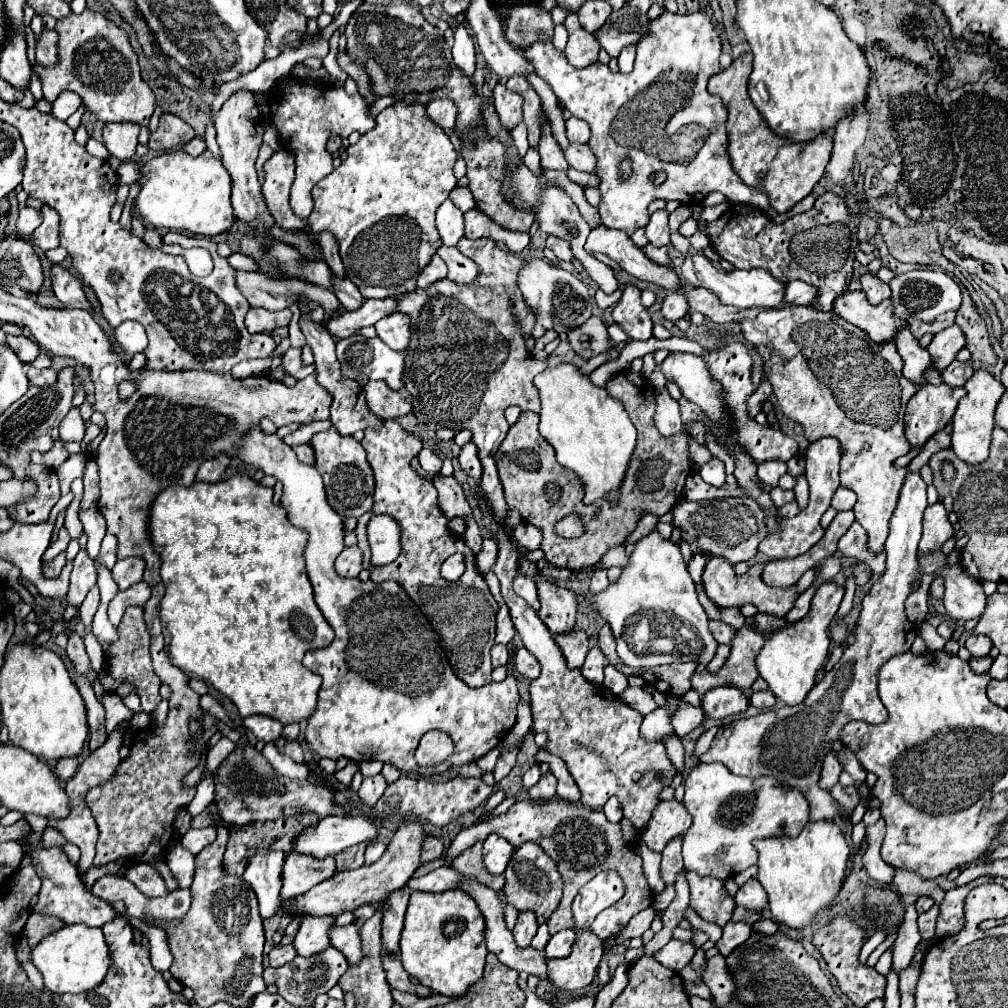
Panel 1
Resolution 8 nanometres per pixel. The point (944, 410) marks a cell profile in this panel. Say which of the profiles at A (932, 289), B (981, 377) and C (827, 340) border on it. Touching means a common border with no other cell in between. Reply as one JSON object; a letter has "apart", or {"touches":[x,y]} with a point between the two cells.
{"A":"apart","B":{"touches":[959,402]},"C":{"touches":[904,418]}}

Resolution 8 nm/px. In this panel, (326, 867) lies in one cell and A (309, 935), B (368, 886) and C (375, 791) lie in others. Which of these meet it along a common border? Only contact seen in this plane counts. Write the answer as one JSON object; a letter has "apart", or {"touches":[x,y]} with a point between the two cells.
{"A":"apart","B":{"touches":[314,885]},"C":"apart"}

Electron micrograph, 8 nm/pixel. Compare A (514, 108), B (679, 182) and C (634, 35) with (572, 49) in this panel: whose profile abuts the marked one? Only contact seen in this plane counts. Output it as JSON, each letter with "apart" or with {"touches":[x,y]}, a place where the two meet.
{"A":"apart","B":{"touches":[574,65]},"C":{"touches":[597,41]}}

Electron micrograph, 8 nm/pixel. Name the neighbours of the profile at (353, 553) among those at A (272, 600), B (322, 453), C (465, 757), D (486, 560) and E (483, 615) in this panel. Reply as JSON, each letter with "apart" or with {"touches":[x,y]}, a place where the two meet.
{"A":"apart","B":"apart","C":{"touches":[337,572]},"D":"apart","E":{"touches":[361,553]}}

